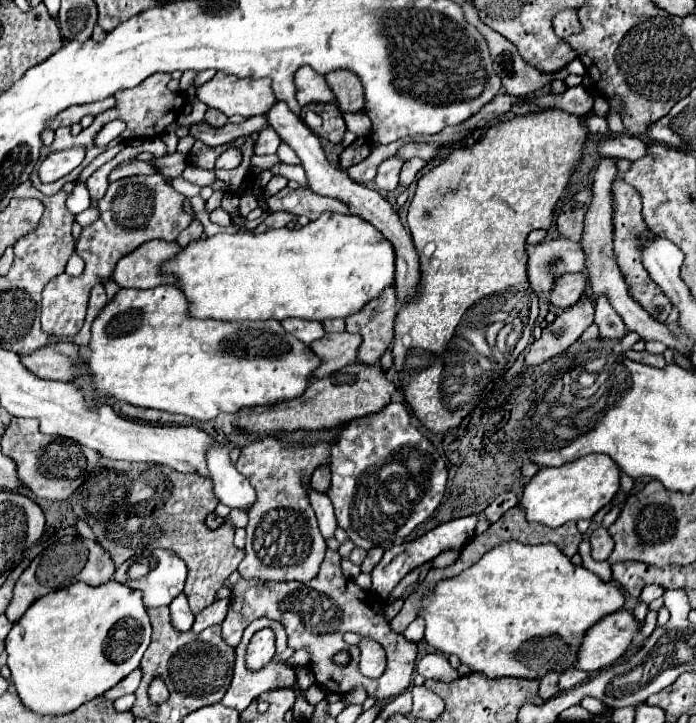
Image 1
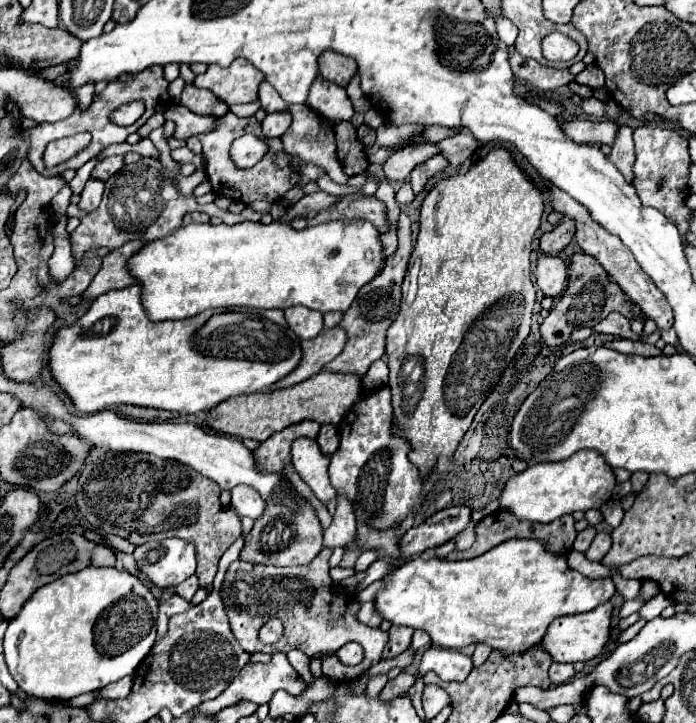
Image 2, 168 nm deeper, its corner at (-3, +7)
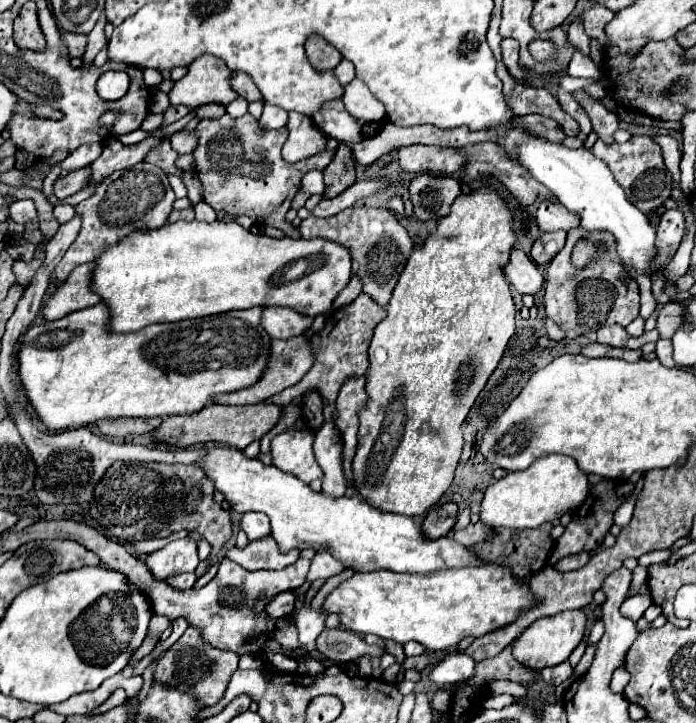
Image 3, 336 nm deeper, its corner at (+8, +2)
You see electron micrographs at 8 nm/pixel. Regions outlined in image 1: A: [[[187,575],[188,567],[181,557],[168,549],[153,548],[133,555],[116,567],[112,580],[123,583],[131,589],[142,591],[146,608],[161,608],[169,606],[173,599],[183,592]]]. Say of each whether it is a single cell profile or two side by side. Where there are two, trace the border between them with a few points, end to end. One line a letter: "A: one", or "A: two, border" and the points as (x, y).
A: one

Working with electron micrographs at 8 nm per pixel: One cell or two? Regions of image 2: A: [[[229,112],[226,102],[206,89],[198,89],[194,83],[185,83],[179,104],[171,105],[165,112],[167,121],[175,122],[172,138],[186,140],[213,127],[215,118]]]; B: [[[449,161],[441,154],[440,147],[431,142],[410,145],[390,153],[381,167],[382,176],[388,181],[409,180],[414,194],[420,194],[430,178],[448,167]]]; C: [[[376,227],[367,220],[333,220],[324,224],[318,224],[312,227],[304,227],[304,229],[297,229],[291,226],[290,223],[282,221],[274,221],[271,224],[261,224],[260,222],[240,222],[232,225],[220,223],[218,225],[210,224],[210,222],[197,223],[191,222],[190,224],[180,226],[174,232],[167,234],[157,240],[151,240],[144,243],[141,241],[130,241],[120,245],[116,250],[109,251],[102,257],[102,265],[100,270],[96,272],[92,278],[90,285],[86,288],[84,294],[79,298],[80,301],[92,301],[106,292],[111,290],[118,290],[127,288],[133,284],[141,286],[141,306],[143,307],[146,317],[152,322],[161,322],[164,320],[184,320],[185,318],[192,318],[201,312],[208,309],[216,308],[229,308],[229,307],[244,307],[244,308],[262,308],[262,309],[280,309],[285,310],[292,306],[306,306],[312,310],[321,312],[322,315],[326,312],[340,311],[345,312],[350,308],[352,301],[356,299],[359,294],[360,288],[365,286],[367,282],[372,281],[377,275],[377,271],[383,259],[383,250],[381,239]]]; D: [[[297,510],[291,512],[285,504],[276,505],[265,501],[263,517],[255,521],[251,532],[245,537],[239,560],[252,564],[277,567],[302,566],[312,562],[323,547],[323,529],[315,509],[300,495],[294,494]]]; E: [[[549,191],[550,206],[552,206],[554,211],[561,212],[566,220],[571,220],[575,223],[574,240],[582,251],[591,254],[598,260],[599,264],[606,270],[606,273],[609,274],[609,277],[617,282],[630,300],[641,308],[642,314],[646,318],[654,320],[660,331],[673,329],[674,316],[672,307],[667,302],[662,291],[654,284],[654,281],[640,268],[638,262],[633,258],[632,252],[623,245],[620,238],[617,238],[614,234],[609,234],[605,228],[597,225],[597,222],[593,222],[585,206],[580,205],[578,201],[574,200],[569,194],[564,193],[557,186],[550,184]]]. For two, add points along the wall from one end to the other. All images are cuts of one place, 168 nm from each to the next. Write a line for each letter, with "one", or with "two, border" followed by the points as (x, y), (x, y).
A: two, border (180, 103), (196, 113), (208, 115), (214, 119)
B: two, border (440, 154), (438, 153), (418, 164), (409, 173), (408, 179)
C: two, border (145, 245), (142, 245), (126, 263), (127, 270), (134, 278), (135, 283)
D: one
E: one

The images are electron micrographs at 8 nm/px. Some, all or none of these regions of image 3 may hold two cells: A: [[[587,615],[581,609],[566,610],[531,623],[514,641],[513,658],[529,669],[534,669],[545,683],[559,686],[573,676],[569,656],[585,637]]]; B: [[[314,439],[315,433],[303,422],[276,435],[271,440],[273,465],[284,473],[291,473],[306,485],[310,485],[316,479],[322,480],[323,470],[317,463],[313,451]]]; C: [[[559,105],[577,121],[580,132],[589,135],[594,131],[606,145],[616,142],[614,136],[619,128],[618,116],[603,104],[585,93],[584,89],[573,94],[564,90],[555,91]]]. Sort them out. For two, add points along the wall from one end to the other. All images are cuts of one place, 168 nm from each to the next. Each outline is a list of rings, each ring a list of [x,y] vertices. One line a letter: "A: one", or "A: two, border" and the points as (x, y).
A: two, border (567, 661), (563, 660), (558, 664), (545, 666), (538, 672)
B: one
C: two, border (573, 94), (574, 99), (587, 113), (591, 127), (594, 130)

